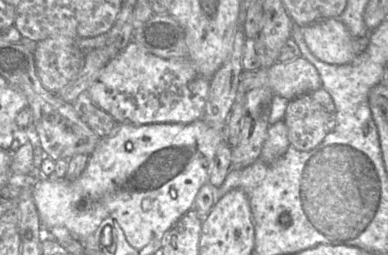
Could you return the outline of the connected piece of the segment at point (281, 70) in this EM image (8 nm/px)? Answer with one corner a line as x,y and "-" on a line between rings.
299,56
292,61
277,62
269,68
244,71
241,75
239,93
254,88
269,87
276,95
292,100
322,87
317,69

